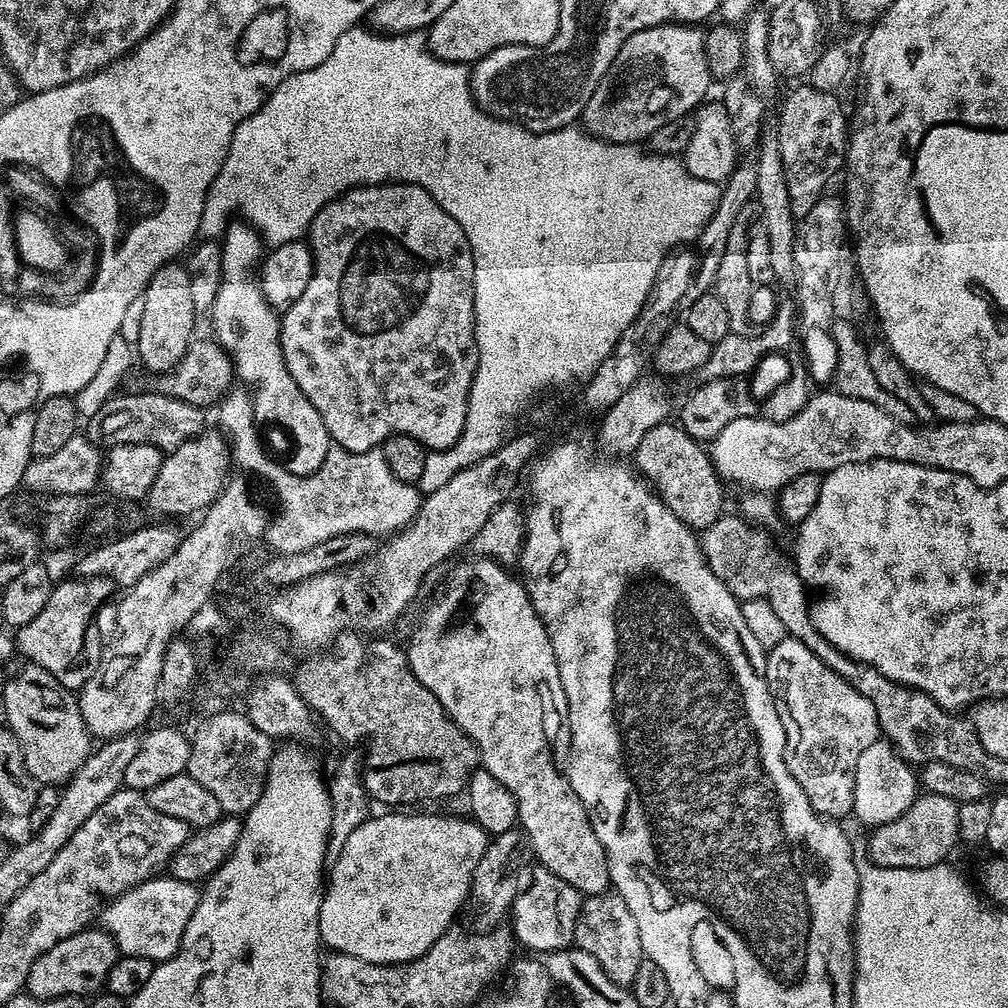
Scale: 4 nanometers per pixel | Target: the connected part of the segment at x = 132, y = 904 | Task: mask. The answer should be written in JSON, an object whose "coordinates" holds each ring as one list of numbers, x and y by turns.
{"coordinates":[[160,879,144,880,120,896,112,897,99,913,99,927,110,933,123,955,163,962,171,960,180,948,182,934,186,934,186,926,200,901,201,889,181,880]]}

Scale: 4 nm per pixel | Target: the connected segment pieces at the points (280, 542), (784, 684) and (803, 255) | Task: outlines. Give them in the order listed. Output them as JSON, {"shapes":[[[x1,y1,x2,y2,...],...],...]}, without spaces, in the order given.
{"shapes":[[[240,386,233,387,220,400,218,410,219,427,230,441,235,467,245,468,246,471,269,480,276,487,280,513,277,514,276,521,271,521,272,537,268,540,273,553,298,554,298,550,310,550,310,546,318,546,318,542,326,542,326,538,351,532,394,534,411,524,418,514,422,503,419,487,394,478,394,474,390,474,390,466,386,466,383,451,351,452,334,446,326,454,326,462,322,462,314,474,290,474,283,463,275,464,264,453,260,436,252,429,254,417,250,396,240,396]],[[786,638,774,647,767,649,766,679,770,703,776,707,776,719,782,722,784,731,784,766,790,770,794,782,798,782,800,792,806,794,808,806,818,816,840,818,836,816,853,815,854,774,858,770,858,758,881,735,874,706,867,698,862,698,850,682,846,682,822,658,810,650,800,640]],[[832,194,821,196,820,201,810,210,810,214,799,217,796,225,796,241,794,242,794,266,796,267,796,314,798,323,798,338,802,340,802,348,806,354,806,367,812,382,824,386,833,379,837,366,837,347,834,344,832,328,835,324,833,314,833,291,841,280,840,267,844,264,844,240,846,244,846,208,832,197]]]}

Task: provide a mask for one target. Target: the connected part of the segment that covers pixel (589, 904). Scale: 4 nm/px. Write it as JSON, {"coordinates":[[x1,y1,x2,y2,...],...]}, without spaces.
{"coordinates":[[601,894,587,897,580,905,580,915,576,917,575,947,588,952,606,970,614,982,630,986,638,974,638,966,645,960,642,938,638,934,638,922,630,914,630,906,618,894]]}

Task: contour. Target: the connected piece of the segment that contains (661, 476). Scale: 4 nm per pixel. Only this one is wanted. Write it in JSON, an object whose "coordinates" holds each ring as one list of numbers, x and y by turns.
{"coordinates":[[665,422,654,426,654,430,649,430,646,433,646,438,642,438,642,442,638,442,636,447,634,468,643,479,648,481,651,487,656,489,656,495,662,497,665,506,672,511,672,519,680,521,681,525,689,530,709,528,725,511,725,485,716,474,709,449,701,441,695,440,690,434,686,434,679,423]]}

